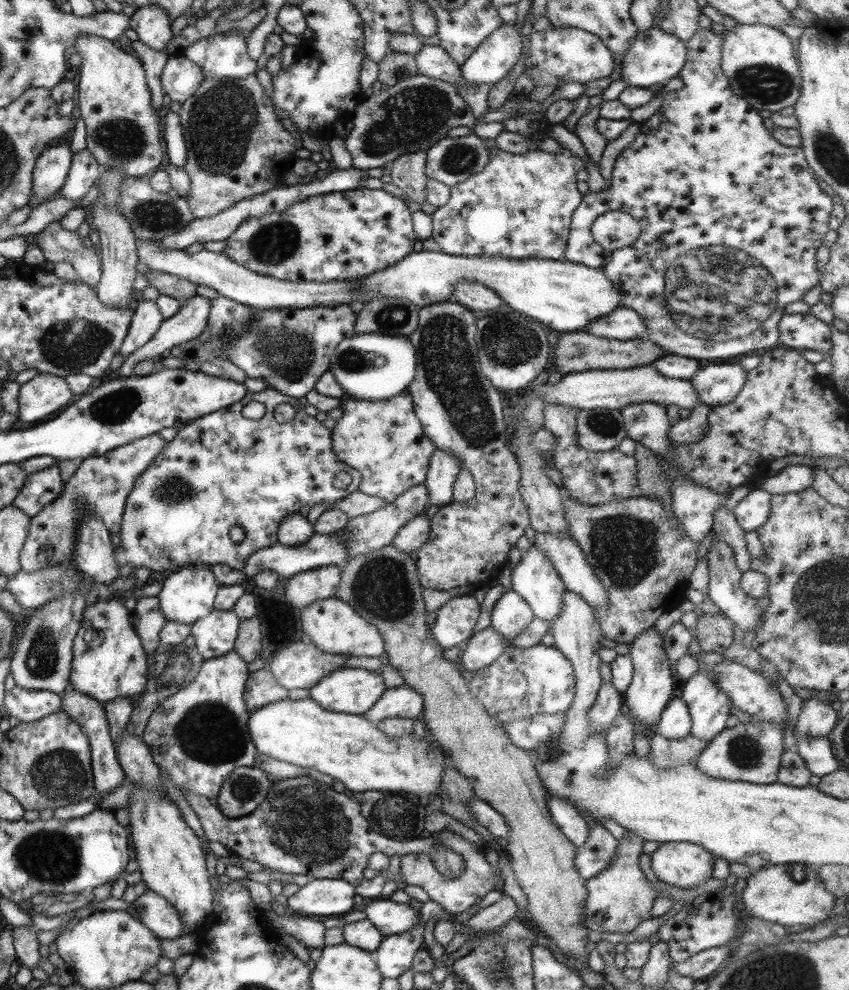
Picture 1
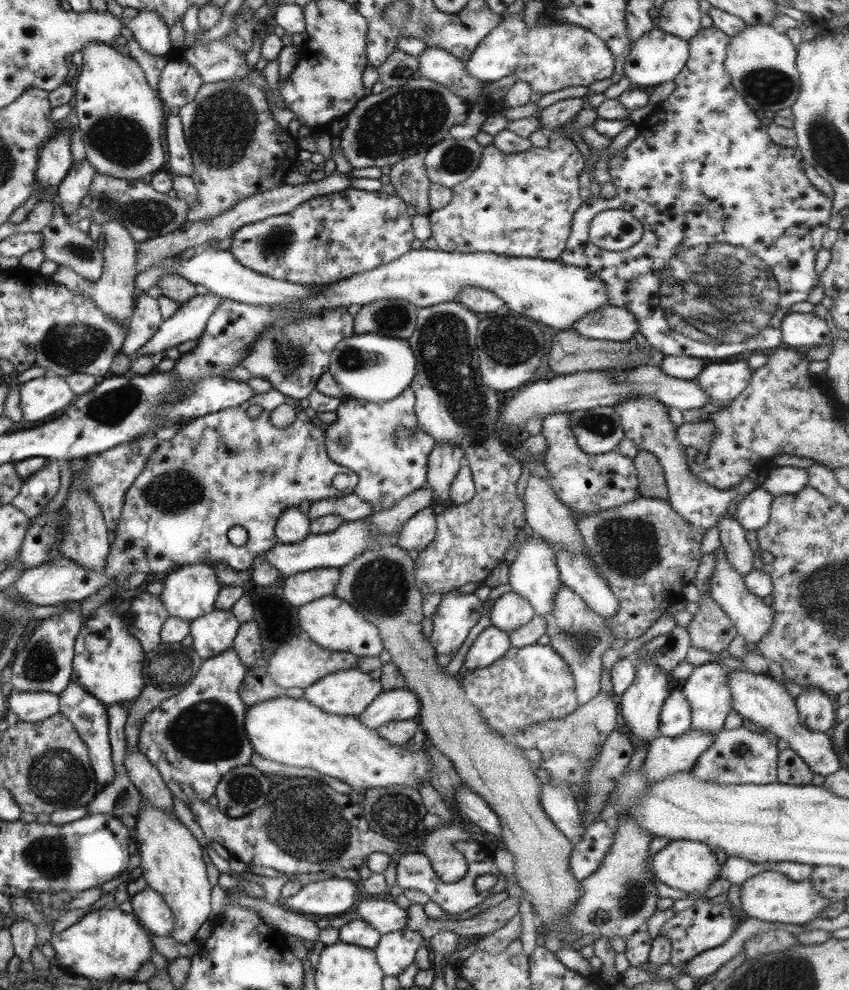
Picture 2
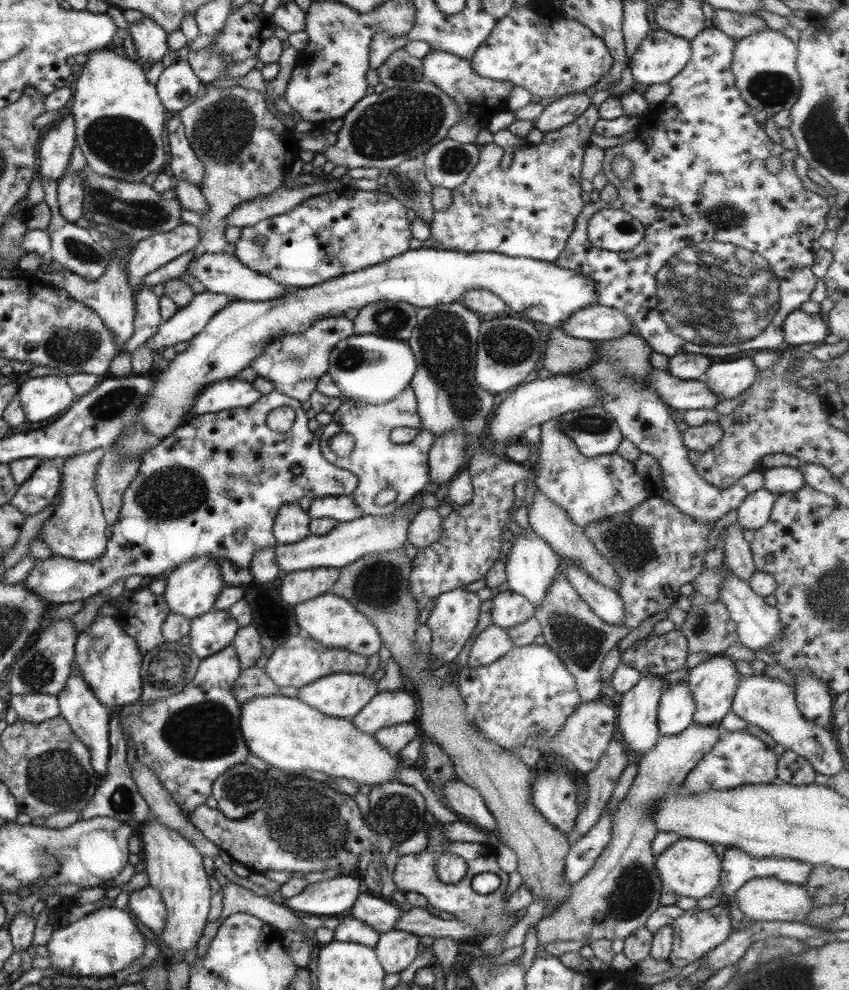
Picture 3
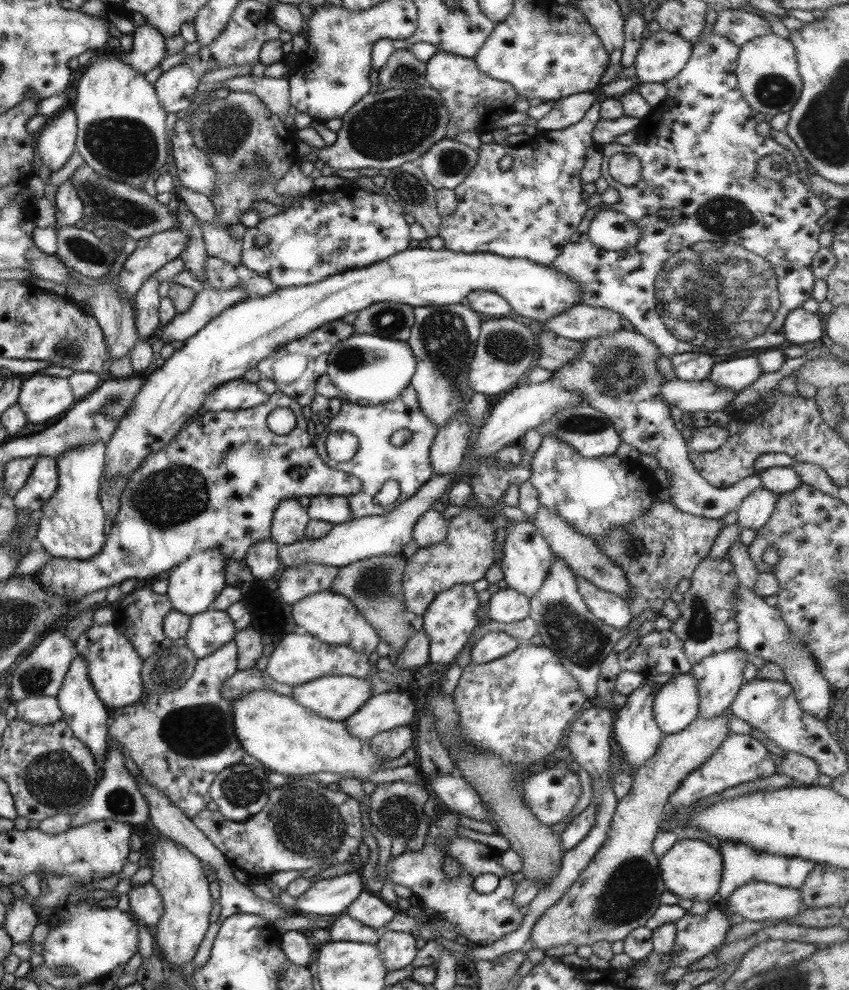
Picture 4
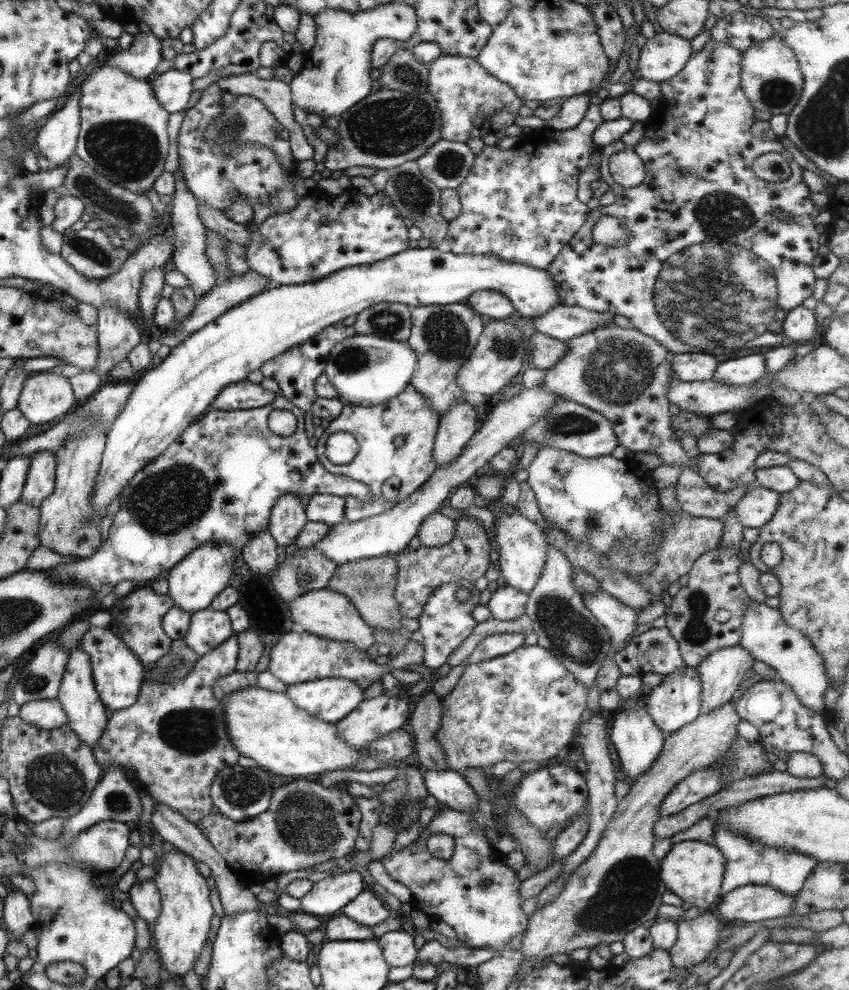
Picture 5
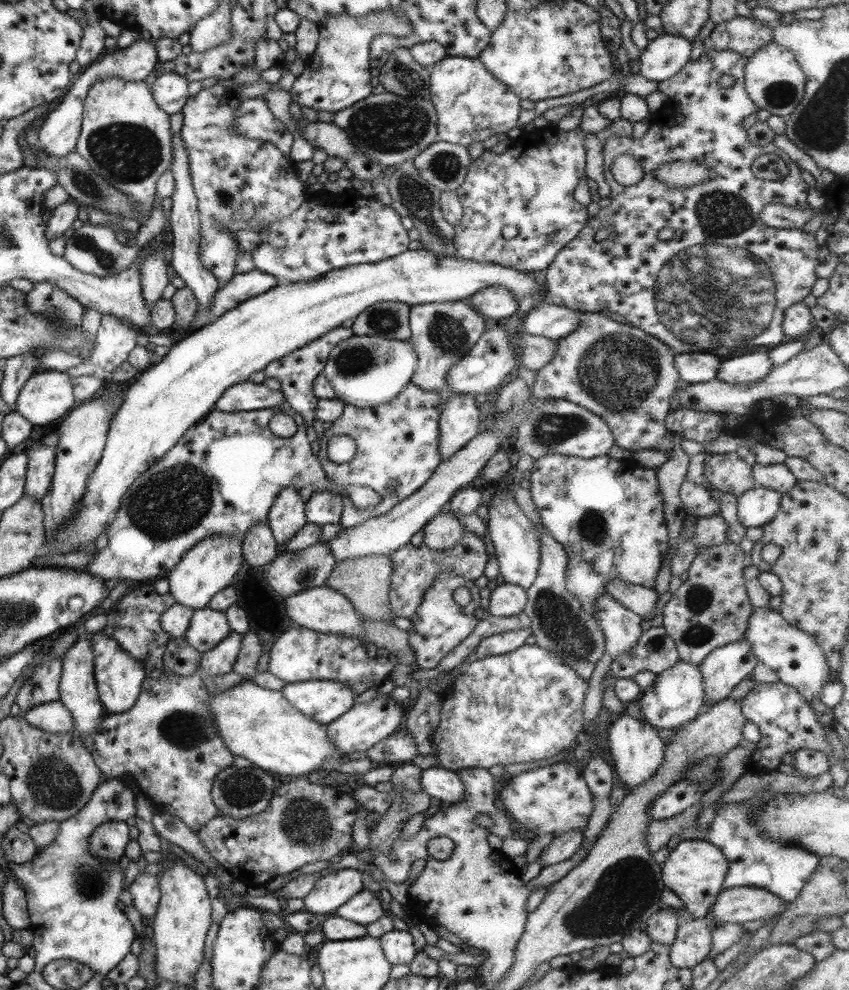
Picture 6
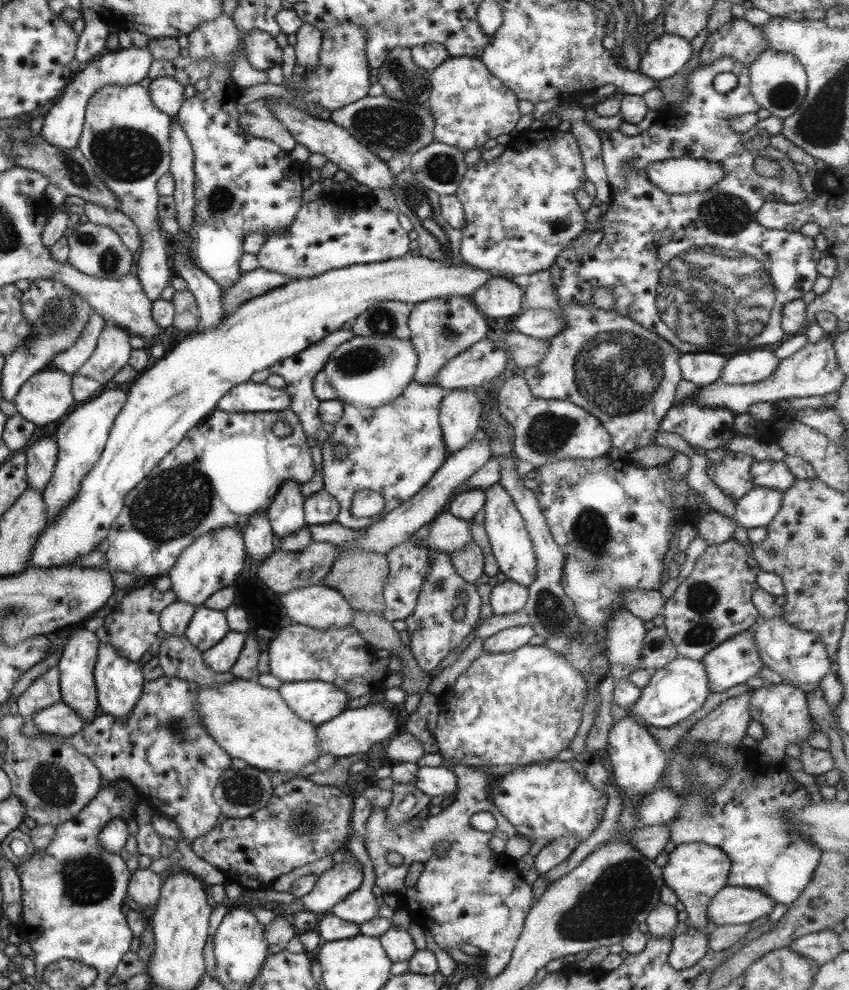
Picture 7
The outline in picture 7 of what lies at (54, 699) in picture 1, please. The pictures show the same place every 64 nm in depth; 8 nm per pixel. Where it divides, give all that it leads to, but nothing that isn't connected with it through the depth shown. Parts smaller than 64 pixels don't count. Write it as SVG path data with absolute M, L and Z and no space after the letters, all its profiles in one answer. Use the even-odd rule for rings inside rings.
M61 700L39 710L39 713L30 719L40 733L57 737L71 737L85 725L83 720L75 714L75 710L68 708Z

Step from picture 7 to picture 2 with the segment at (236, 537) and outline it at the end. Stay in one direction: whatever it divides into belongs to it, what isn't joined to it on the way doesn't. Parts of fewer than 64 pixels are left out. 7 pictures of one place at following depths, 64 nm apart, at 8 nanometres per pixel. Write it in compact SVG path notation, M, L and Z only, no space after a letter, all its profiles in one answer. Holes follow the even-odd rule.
M187 563L166 576L159 598L168 616L190 622L214 610L215 600L222 587L209 563Z

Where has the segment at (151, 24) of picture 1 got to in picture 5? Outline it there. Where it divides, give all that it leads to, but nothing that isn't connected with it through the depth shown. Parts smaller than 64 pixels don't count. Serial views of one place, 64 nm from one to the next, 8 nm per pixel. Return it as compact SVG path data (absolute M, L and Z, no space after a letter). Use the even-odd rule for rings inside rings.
M151 31L135 34L131 46L121 49L105 65L113 65L127 75L139 80L148 80L157 63L162 60L160 41Z

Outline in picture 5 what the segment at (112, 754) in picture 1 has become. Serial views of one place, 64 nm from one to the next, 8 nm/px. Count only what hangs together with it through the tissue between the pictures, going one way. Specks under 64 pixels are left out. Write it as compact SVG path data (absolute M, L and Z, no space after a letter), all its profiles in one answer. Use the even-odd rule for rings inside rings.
M81 648L71 649L71 654L67 656L67 664L65 664L65 670L61 676L56 699L67 716L66 725L77 736L77 739L90 748L97 746L109 712L103 706L95 690L93 678L91 678L89 656Z

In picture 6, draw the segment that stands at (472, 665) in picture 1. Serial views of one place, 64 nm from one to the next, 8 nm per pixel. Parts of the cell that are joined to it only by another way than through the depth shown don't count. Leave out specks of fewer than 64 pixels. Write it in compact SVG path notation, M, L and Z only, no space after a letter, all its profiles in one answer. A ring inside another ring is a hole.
M527 626L527 628L521 628L521 630L509 630L509 632L488 636L479 641L479 644L476 646L477 649L475 649L475 653L473 653L470 661L485 656L497 656L497 654L511 652L525 644L525 639L530 634L531 630Z

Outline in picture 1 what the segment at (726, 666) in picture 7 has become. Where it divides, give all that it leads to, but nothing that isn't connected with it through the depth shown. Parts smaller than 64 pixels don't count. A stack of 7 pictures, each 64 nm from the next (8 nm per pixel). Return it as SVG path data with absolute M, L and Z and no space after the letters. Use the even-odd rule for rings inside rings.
M702 666L681 688L681 700L685 702L690 716L690 736L696 740L711 741L718 732L725 729L731 701L723 690L717 688L715 680L711 678L711 670Z

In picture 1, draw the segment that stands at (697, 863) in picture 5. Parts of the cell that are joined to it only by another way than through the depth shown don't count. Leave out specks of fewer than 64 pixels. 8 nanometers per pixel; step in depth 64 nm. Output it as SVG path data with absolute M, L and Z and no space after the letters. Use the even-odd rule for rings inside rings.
M664 842L650 856L653 874L669 886L693 888L711 877L714 857L699 844Z

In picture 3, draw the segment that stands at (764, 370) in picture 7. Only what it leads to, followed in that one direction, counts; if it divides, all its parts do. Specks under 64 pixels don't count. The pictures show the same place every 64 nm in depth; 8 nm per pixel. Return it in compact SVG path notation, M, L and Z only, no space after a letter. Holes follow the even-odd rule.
M738 358L709 365L705 371L704 384L713 394L719 394L721 400L735 398L741 394L757 377L757 368L752 358Z

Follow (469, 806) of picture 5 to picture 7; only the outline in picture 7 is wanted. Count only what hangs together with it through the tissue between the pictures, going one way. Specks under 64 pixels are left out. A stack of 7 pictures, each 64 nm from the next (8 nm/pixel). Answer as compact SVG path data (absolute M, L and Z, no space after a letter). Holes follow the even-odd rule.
M441 764L435 767L422 766L415 772L414 786L427 796L443 796L449 801L453 800L453 796L457 790L456 776L453 771Z

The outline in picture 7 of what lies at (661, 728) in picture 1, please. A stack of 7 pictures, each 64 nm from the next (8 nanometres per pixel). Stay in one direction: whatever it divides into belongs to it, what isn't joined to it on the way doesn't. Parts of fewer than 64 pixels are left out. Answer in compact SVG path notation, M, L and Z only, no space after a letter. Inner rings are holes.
M677 656L669 664L651 671L647 684L640 689L639 698L627 709L627 718L635 722L636 718L641 718L647 726L655 728L669 728L699 710L709 693L703 662Z

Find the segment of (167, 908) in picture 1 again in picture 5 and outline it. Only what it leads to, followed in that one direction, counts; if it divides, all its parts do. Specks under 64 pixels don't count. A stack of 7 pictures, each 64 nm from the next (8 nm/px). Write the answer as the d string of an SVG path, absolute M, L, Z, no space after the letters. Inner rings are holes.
M135 879L129 890L129 902L135 909L137 917L144 922L155 922L159 916L160 894L152 879L137 880Z

